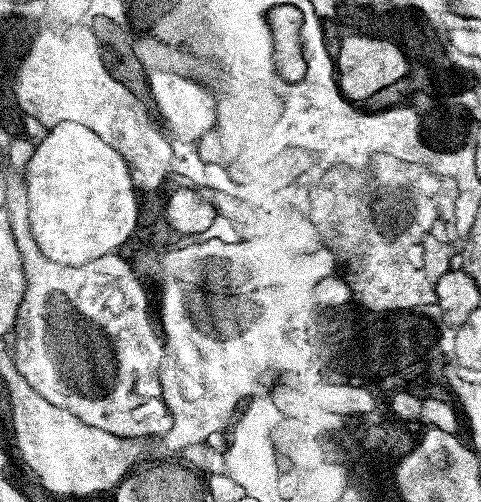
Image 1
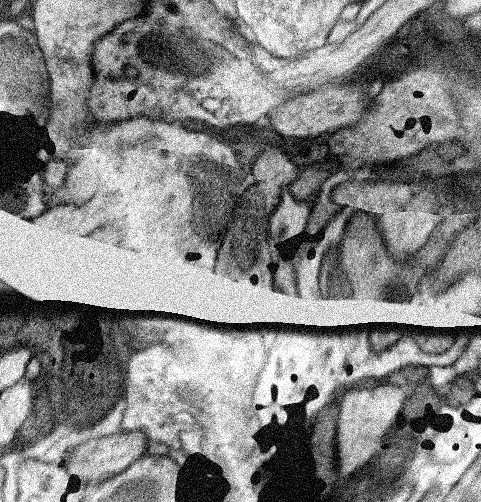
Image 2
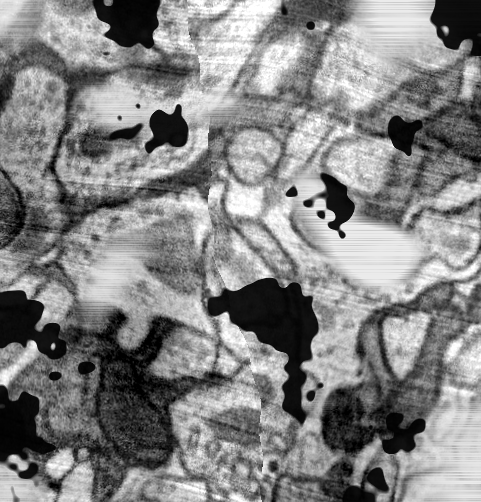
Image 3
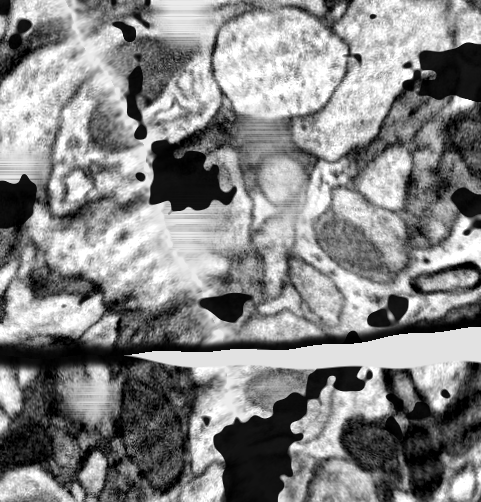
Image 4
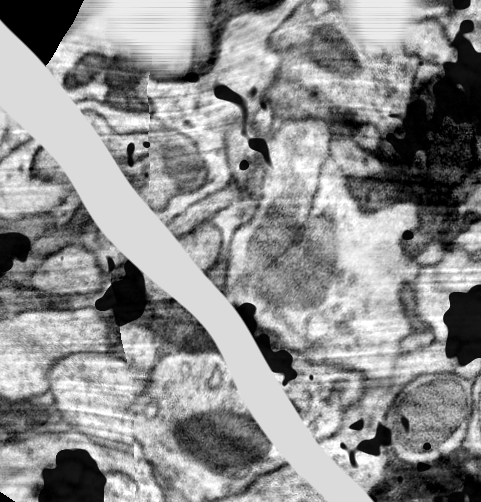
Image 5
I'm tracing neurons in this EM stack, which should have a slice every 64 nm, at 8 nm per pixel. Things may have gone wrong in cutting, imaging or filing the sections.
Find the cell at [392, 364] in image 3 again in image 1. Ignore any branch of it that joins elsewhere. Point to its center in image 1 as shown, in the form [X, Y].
[366, 65]

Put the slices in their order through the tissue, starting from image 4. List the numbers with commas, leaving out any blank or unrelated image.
4, 1, 5, 2, 3

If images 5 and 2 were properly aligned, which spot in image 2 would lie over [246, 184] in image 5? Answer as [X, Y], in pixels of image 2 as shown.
[285, 277]

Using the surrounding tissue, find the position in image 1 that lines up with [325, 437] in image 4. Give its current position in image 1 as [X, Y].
[452, 165]

